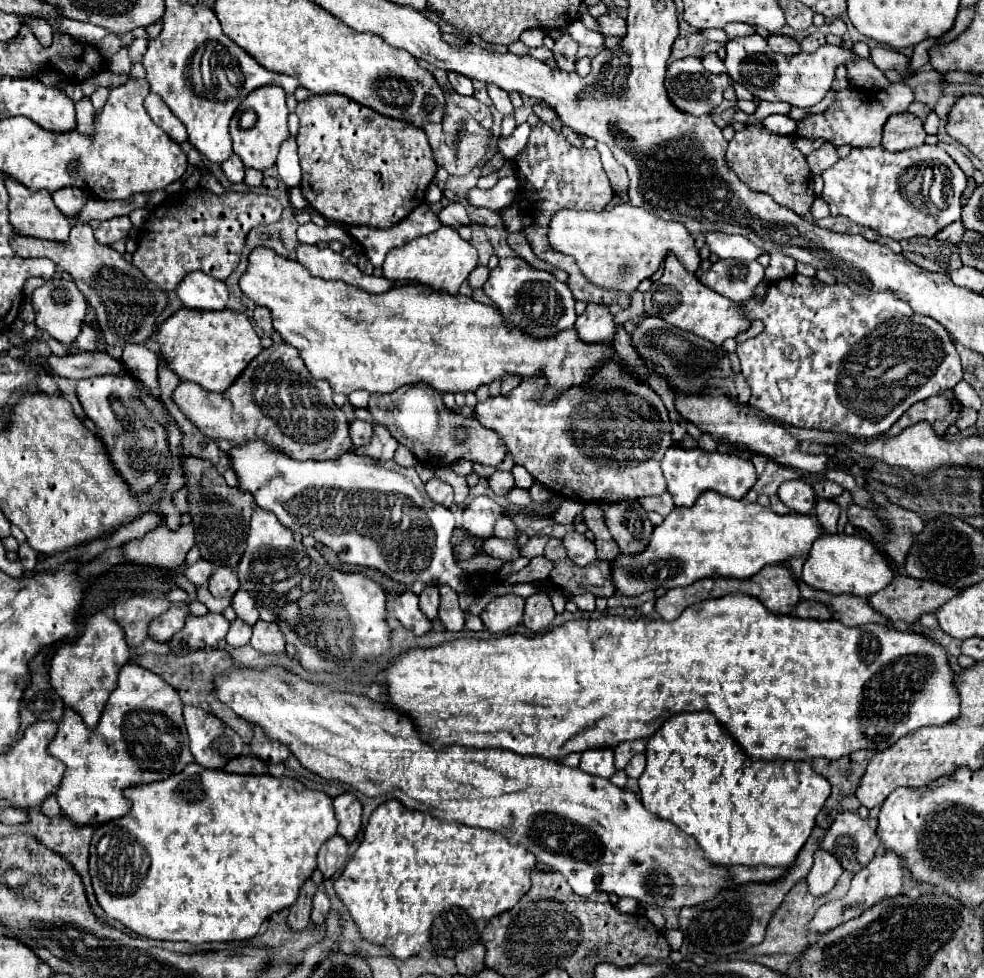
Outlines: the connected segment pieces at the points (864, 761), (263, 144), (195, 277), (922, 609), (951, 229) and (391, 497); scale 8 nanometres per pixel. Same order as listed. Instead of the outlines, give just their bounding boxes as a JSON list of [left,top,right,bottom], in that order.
[[812,751,872,829],[230,85,290,169],[176,271,228,311],[868,575,958,623],[938,221,964,243],[230,441,468,593]]

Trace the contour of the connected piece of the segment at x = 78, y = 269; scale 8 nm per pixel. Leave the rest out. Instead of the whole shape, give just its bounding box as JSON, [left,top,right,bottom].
[10,225,166,347]

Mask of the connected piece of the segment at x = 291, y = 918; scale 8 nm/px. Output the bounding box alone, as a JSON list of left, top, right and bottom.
[288,879,316,931]

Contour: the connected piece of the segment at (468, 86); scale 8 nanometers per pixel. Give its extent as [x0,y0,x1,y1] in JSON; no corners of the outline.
[448,73,474,95]

